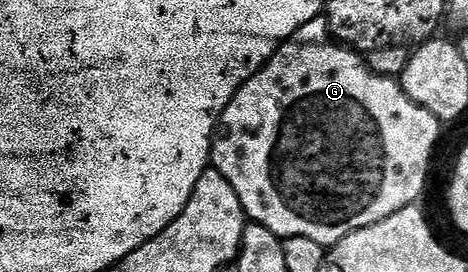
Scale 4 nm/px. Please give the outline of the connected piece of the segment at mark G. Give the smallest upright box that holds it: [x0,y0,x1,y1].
[210,17,441,249]

